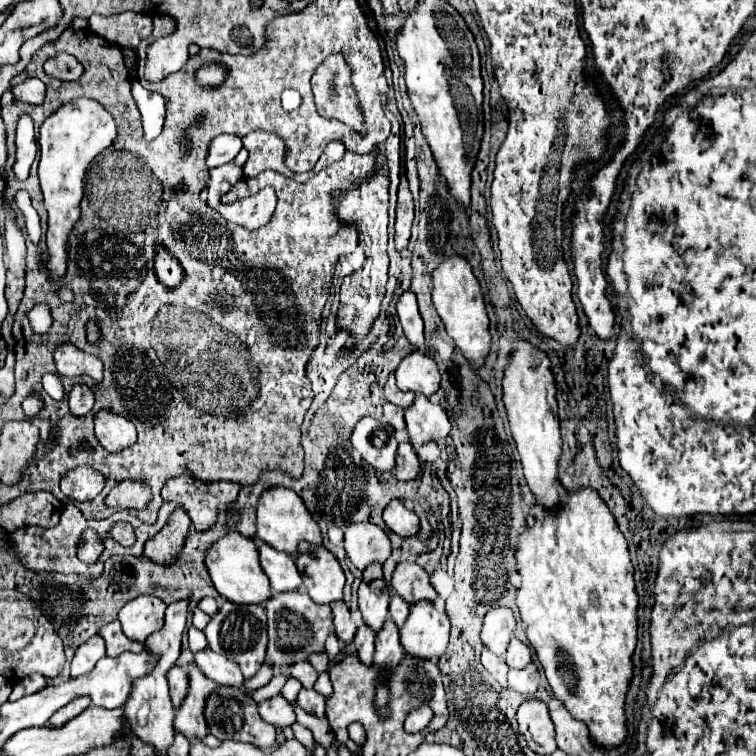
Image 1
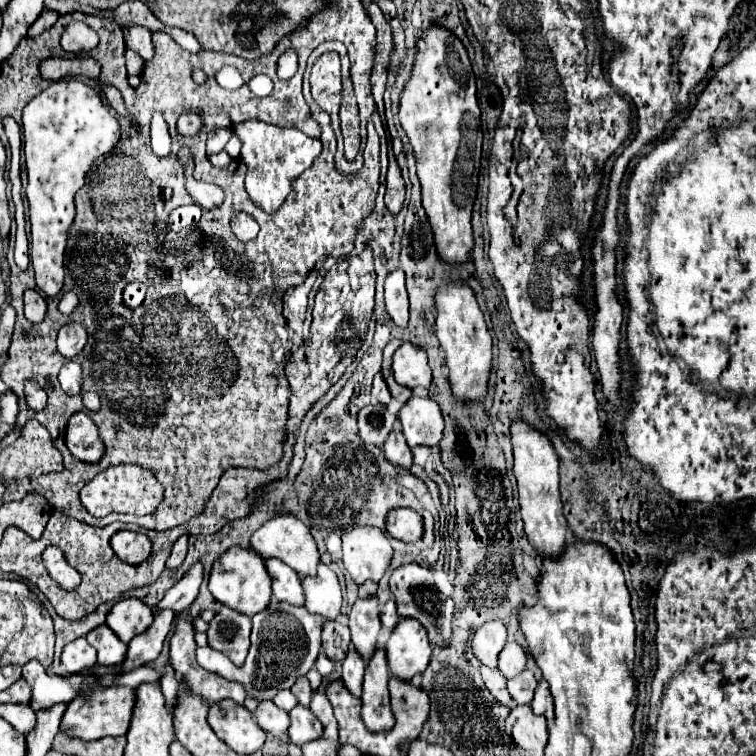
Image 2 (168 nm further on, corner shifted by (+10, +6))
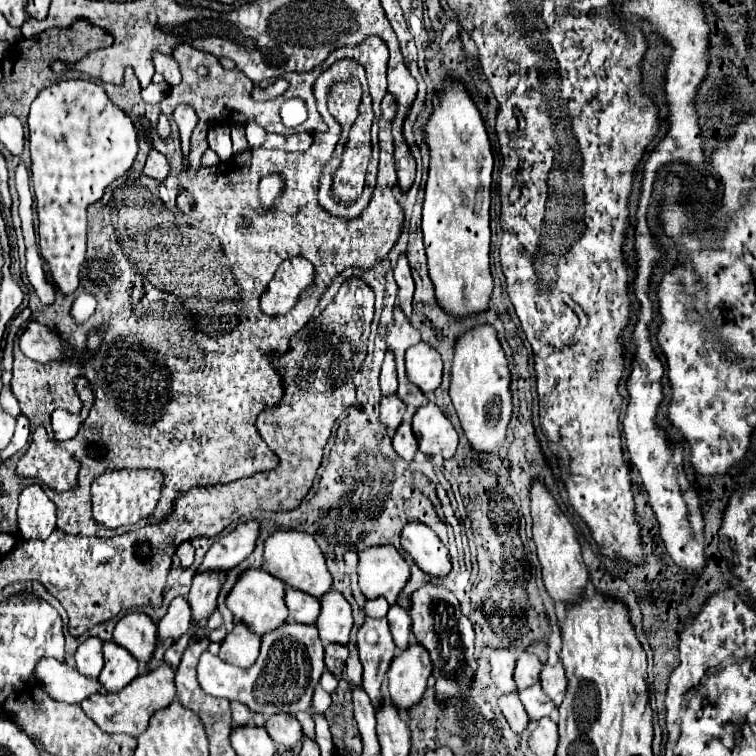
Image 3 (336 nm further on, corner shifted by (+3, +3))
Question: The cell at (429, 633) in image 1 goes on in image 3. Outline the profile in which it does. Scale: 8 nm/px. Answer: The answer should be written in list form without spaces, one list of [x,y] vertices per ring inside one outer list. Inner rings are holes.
[[[415,644],[403,650],[399,656],[393,658],[391,668],[387,672],[391,702],[399,710],[415,706],[427,688],[431,672],[433,664],[423,646]]]

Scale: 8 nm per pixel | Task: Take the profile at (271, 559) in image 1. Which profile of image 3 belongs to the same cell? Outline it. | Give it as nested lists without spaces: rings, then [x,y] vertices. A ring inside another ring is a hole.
[[[287,588],[285,604],[289,608],[289,618],[301,624],[313,624],[319,616],[319,600],[315,596],[307,596],[297,588]]]

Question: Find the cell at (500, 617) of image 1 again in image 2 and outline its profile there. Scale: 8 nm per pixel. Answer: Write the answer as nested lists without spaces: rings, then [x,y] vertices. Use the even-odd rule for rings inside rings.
[[[486,621],[472,639],[476,659],[486,667],[498,667],[498,655],[506,645],[506,627],[502,621]]]

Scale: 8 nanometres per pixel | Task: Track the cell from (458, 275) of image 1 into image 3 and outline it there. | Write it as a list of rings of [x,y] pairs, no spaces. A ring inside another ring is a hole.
[[[479,324],[459,336],[455,342],[455,356],[451,364],[449,396],[461,420],[461,428],[475,450],[495,452],[505,440],[505,430],[513,412],[509,392],[507,358],[491,324]]]

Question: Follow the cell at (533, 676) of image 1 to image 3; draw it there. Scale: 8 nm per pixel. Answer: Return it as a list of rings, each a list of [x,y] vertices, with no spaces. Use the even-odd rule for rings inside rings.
[[[533,684],[531,688],[519,690],[519,698],[521,698],[521,702],[523,702],[529,718],[533,718],[533,720],[539,720],[543,716],[551,716],[555,712],[553,704],[543,694],[543,690],[541,690],[539,684]]]

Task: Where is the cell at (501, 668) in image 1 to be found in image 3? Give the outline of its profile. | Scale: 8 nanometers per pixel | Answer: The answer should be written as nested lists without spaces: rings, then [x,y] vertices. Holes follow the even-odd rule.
[[[511,692],[511,694],[503,696],[503,698],[499,700],[499,708],[501,708],[503,716],[507,718],[507,722],[511,724],[511,730],[513,730],[515,734],[519,734],[519,732],[527,726],[529,716],[527,716],[527,712],[525,712],[521,700],[517,698],[517,692]]]

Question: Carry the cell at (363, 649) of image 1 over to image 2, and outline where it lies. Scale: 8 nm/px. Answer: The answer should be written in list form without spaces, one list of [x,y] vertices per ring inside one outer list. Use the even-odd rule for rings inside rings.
[[[350,649],[348,657],[344,659],[344,671],[342,671],[342,679],[346,689],[360,699],[362,695],[362,677],[364,677],[364,661],[360,661],[360,657],[356,657],[356,649]]]

